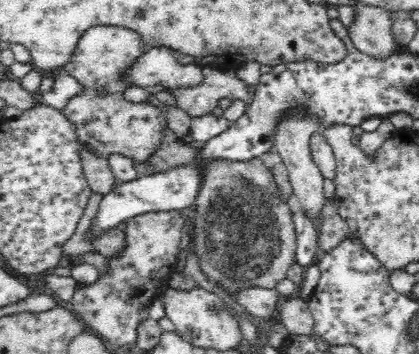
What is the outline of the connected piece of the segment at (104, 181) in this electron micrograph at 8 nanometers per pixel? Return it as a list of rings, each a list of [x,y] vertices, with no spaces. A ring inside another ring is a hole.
[[[80,142],[77,145],[77,151],[79,152],[81,171],[90,189],[95,193],[109,193],[113,189],[115,178],[109,169],[107,157],[93,152],[88,145]]]

